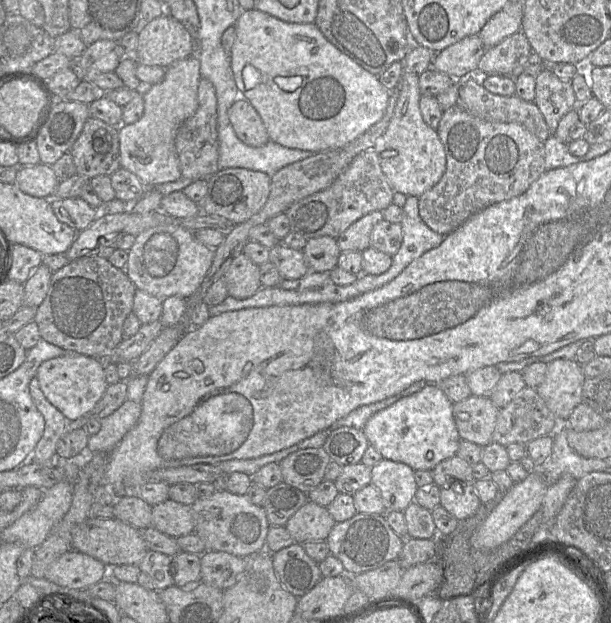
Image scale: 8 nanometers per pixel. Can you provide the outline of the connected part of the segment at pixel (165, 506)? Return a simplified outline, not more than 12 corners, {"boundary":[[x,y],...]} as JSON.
{"boundary":[[152,506],[152,526],[174,538],[194,532],[191,506]]}

